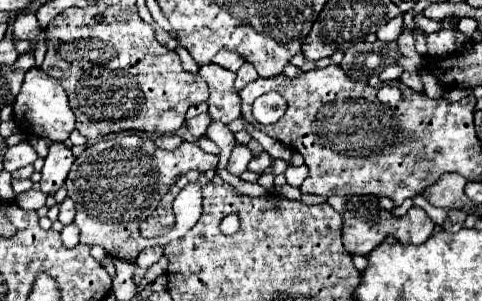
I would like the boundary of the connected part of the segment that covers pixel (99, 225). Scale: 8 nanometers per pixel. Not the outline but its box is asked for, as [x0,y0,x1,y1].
[66,134,218,262]

